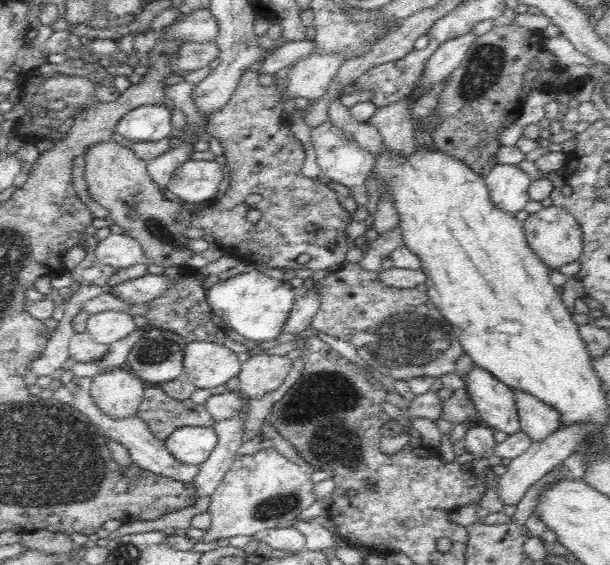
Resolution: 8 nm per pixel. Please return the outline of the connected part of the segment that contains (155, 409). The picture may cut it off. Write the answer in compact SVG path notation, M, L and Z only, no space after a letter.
M160 387L146 388L137 416L162 444L166 444L169 436L181 428L214 427L215 424L204 406L191 400L175 400Z

